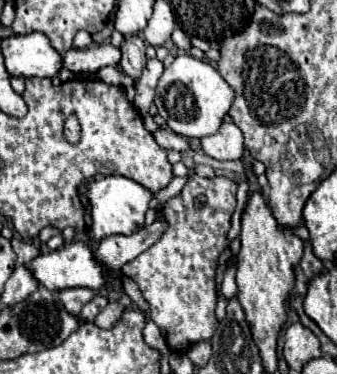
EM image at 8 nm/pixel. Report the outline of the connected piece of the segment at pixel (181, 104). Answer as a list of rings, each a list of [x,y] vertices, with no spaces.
[[[181,54],[175,58],[175,62],[159,78],[157,94],[155,94],[155,106],[159,108],[159,116],[165,118],[167,126],[175,134],[181,134],[185,138],[203,138],[203,136],[215,134],[219,130],[225,114],[229,112],[229,108],[233,104],[233,96],[235,96],[233,88],[225,82],[225,78],[219,74],[217,68],[213,68],[209,62],[193,58],[191,54]]]

